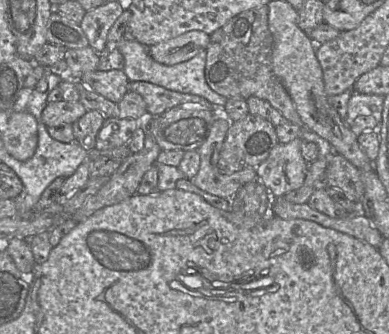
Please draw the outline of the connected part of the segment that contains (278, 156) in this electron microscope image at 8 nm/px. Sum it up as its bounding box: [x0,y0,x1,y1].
[256,137,308,198]

